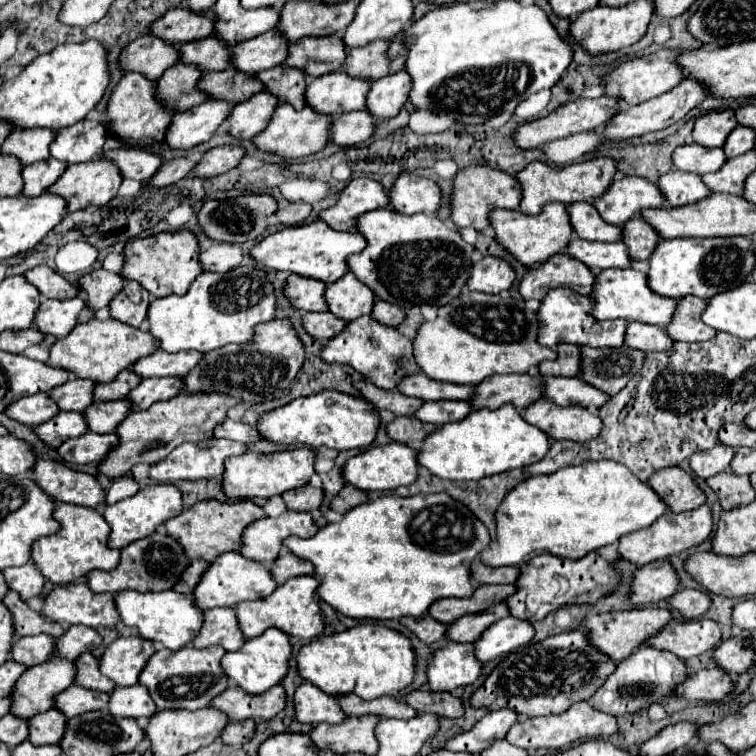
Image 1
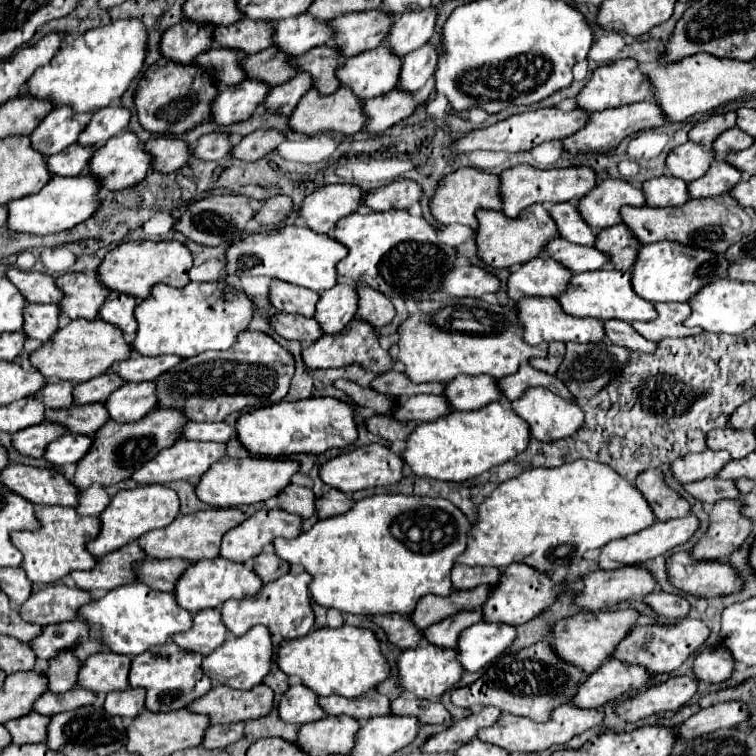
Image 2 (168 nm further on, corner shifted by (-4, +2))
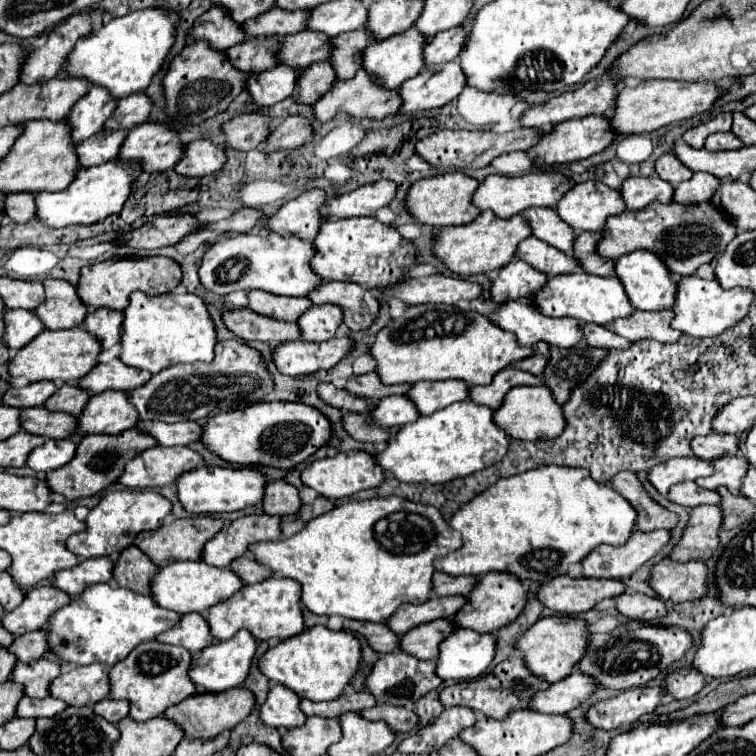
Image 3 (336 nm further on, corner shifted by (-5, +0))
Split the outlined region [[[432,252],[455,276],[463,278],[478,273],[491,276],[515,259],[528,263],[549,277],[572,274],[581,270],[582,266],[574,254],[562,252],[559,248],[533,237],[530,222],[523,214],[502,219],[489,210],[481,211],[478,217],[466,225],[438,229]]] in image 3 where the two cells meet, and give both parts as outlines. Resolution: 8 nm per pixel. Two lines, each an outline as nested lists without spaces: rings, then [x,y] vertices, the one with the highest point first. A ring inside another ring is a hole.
[[[484,210],[466,225],[438,229],[432,252],[455,276],[466,278],[478,273],[491,276],[515,260],[520,242],[532,236],[530,222],[523,214],[515,215],[510,219],[502,219],[494,212]]]
[[[533,236],[520,242],[516,259],[528,263],[549,277],[572,274],[581,270],[582,266],[574,254],[562,252],[559,248]]]

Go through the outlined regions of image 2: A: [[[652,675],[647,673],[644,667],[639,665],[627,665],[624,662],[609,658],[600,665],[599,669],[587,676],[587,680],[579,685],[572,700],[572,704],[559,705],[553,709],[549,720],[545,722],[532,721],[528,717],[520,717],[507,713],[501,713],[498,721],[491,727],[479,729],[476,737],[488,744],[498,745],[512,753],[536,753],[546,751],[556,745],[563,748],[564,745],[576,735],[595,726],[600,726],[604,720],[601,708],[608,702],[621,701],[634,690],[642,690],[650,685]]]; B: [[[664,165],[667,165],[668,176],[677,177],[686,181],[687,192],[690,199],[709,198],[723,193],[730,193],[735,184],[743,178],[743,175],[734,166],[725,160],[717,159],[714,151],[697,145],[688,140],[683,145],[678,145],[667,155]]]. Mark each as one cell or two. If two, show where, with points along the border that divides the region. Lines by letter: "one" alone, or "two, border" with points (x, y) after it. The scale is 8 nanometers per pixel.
A: two, border (571, 704), (583, 708), (598, 707), (600, 709)
B: two, border (715, 157), (710, 162), (709, 168), (701, 176), (686, 184)

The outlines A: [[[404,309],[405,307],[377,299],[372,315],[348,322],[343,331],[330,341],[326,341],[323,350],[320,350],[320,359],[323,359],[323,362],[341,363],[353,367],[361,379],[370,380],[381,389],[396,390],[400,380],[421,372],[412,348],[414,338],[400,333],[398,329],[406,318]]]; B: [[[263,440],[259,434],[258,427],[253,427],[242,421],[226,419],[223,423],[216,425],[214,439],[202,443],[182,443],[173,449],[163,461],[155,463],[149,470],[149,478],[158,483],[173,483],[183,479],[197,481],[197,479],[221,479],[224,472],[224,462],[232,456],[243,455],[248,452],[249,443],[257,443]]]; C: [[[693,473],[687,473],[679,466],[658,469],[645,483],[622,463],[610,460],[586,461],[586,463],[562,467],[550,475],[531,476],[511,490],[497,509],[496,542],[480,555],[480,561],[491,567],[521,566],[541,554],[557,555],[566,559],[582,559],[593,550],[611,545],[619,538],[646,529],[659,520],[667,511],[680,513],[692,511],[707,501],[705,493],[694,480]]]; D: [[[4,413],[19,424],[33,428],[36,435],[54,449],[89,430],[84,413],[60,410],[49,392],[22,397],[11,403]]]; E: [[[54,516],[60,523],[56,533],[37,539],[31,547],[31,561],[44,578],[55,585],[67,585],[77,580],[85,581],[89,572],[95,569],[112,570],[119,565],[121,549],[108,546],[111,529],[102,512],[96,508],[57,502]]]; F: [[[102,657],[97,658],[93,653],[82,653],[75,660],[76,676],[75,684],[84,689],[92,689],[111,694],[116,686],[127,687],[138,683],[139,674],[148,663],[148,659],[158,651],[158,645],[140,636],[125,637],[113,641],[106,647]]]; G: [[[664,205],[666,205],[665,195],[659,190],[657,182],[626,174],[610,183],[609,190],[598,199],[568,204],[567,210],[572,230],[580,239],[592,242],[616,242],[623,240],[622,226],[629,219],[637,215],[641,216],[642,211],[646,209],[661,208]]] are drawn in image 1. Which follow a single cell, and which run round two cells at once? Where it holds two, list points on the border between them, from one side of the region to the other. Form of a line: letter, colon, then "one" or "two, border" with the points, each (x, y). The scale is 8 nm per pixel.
A: two, border (372, 315), (373, 318), (380, 322), (397, 328)
B: two, border (214, 438), (229, 438), (243, 442), (246, 445)
C: two, border (649, 482), (648, 484), (670, 509)
D: two, border (60, 410), (51, 418), (37, 424), (33, 428)
E: one
F: two, border (100, 659), (98, 669), (116, 685)
G: two, border (592, 201), (595, 209), (608, 223), (611, 222), (621, 226)

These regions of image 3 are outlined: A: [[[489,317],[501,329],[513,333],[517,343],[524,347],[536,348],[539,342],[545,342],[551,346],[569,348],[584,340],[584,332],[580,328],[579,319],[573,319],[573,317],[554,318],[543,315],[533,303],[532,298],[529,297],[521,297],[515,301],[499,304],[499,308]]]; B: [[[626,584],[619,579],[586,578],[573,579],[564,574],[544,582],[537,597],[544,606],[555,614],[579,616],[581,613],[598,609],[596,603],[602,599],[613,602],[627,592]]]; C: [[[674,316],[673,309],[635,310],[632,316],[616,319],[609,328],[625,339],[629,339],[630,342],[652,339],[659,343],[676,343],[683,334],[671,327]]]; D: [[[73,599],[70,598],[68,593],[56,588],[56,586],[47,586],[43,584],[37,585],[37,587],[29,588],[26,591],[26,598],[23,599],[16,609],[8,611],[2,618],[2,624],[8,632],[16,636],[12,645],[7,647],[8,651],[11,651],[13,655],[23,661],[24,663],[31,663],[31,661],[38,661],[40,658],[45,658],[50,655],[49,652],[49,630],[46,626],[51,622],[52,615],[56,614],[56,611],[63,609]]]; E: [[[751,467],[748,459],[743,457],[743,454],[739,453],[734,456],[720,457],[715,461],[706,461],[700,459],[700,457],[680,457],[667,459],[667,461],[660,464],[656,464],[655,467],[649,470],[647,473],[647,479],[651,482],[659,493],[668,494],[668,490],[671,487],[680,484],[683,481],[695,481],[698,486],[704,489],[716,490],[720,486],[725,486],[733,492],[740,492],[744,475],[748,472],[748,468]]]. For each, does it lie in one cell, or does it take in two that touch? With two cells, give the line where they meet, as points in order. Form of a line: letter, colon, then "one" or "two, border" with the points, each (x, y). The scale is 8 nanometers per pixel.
A: one
B: one
C: one
D: two, border (45, 628), (29, 630), (16, 637)
E: two, border (713, 462), (713, 469), (709, 475), (700, 476), (694, 480)

